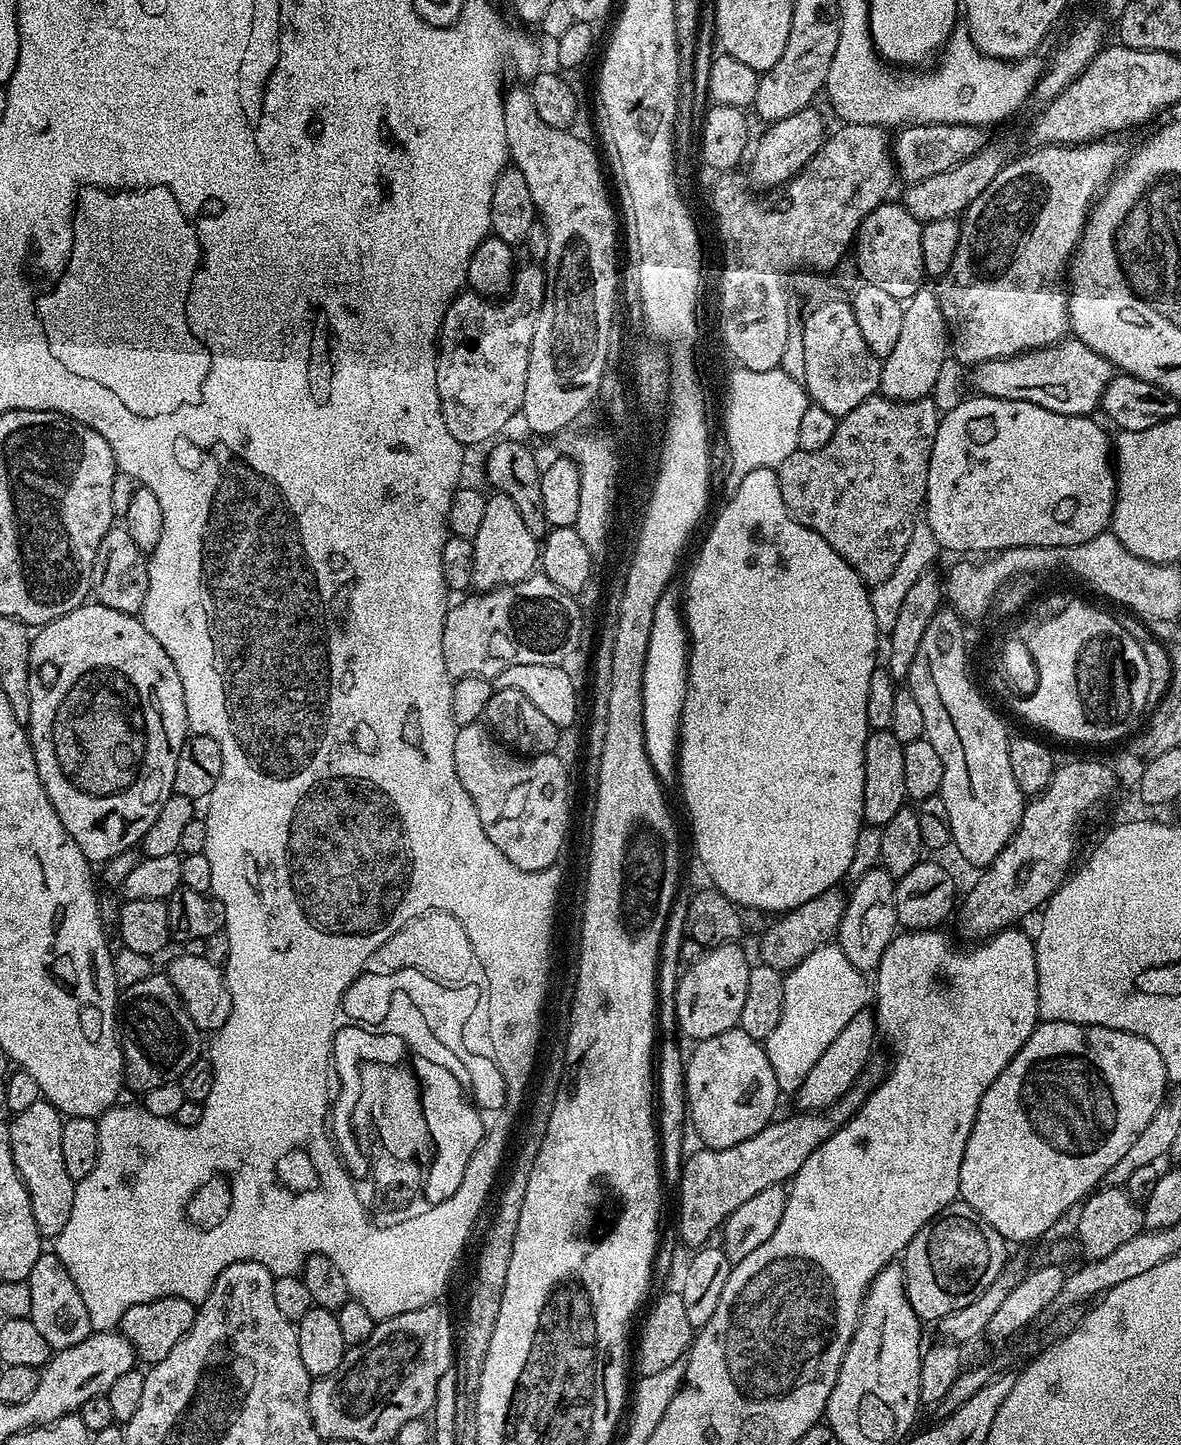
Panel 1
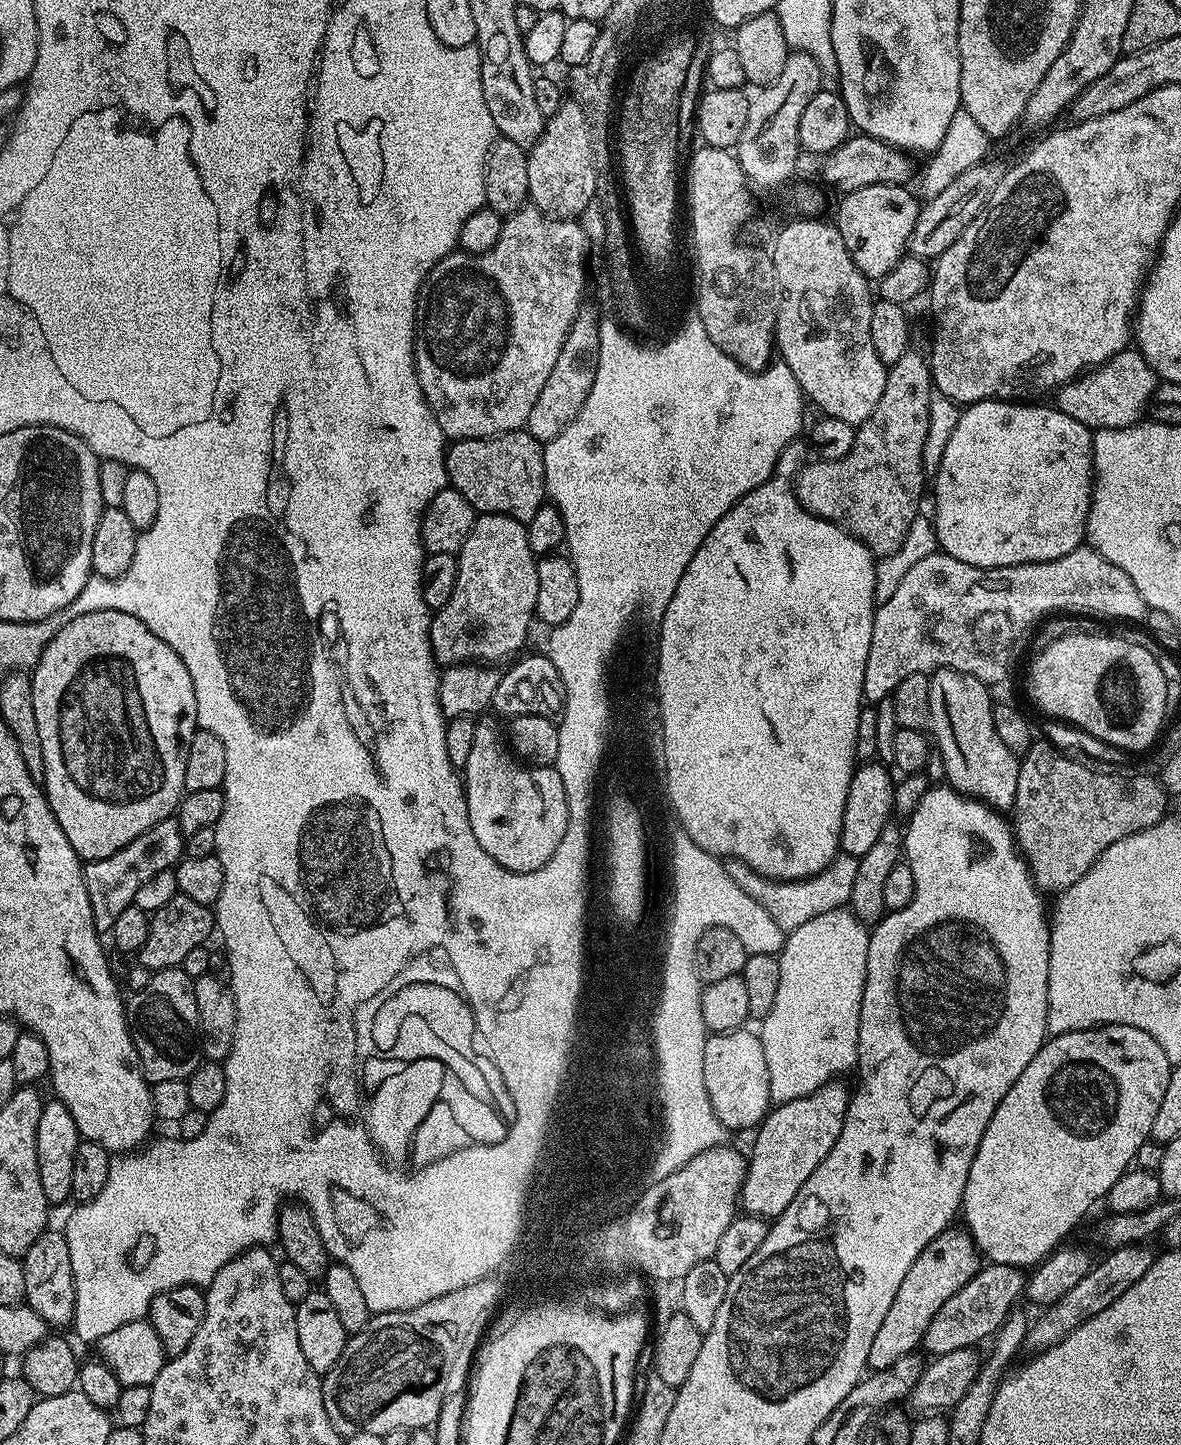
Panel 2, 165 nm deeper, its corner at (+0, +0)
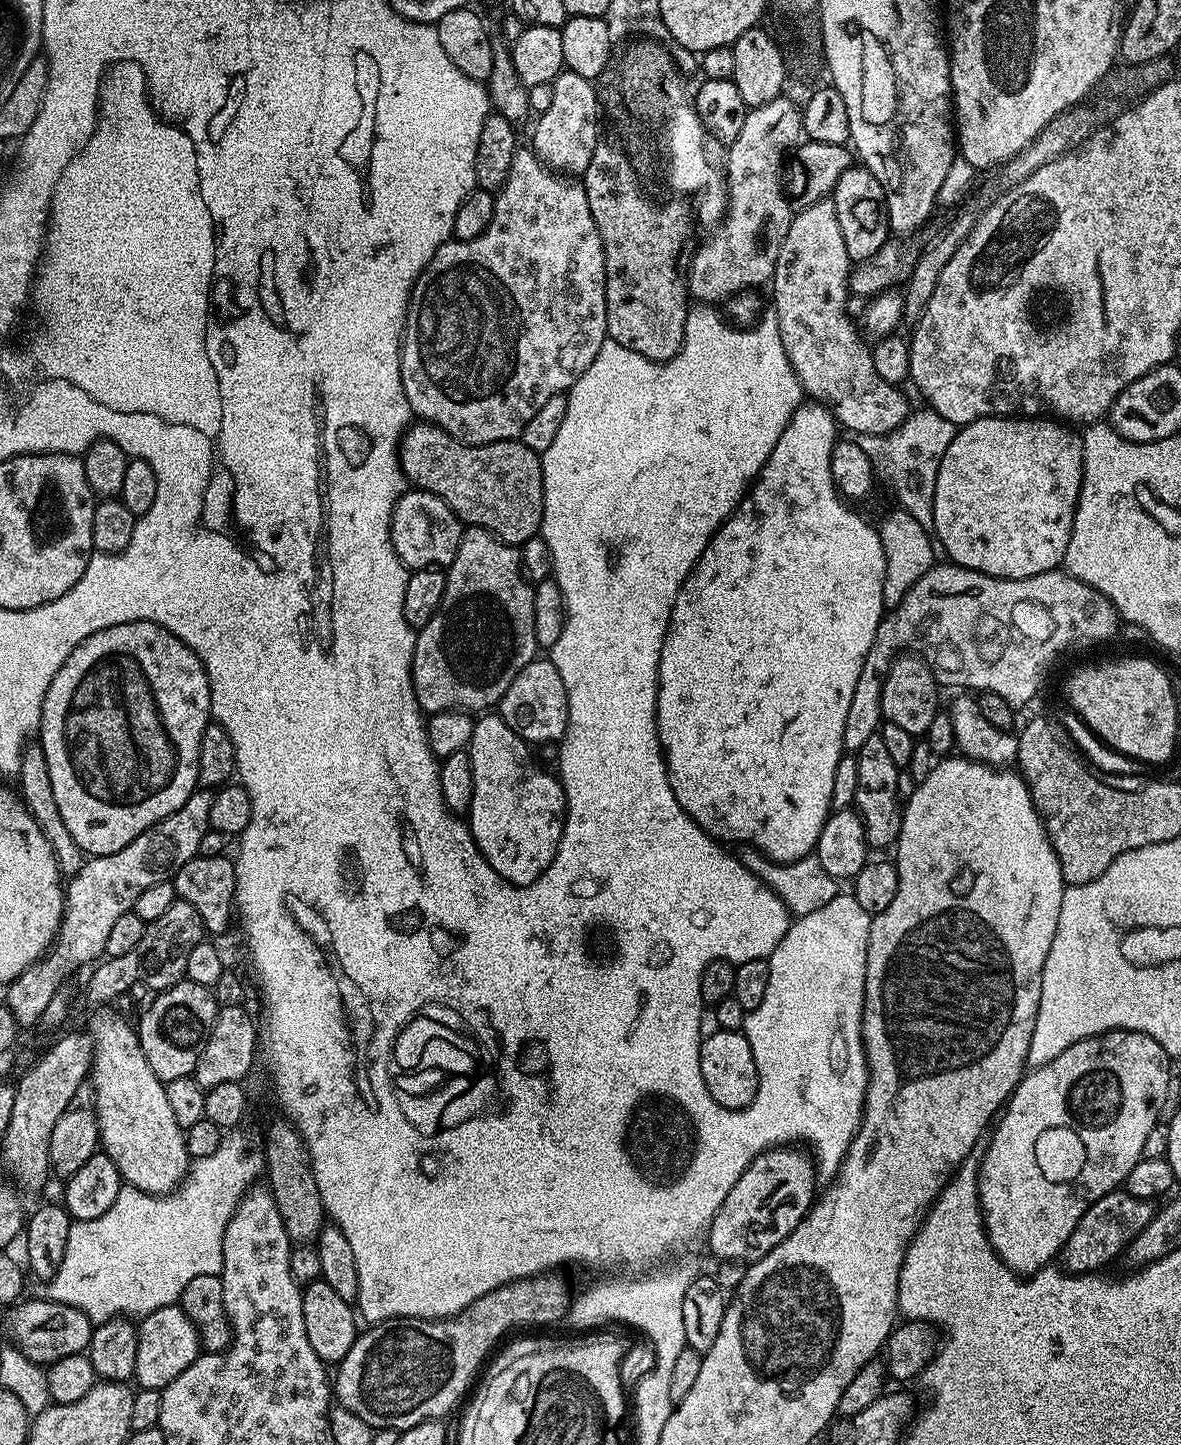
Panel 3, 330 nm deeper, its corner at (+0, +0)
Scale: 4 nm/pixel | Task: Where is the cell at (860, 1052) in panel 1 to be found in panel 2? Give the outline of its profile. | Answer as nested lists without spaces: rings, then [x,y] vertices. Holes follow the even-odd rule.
[[[833,1082],[823,1084],[816,1092],[796,1098],[785,1104],[776,1104],[769,1111],[764,1120],[755,1129],[756,1141],[752,1144],[752,1156],[747,1157],[748,1173],[744,1176],[744,1185],[740,1191],[740,1204],[743,1211],[749,1216],[761,1218],[775,1218],[794,1202],[794,1194],[806,1186],[806,1178],[818,1170],[822,1158],[830,1154],[834,1142],[838,1142],[838,1134],[842,1134],[842,1126],[846,1118],[846,1110],[850,1099],[850,1088],[840,1084],[844,1082]]]

